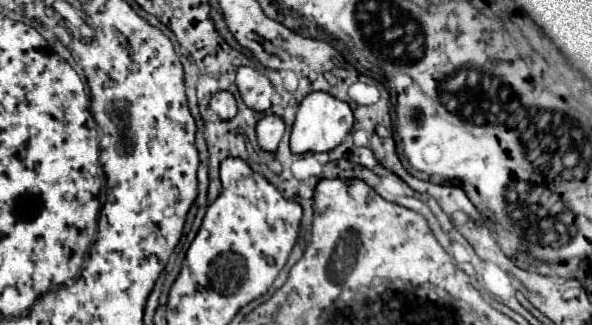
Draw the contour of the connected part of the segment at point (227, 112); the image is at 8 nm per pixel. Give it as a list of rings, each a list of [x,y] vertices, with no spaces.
[[[217,91],[213,97],[211,97],[211,103],[209,107],[213,109],[213,113],[223,119],[223,121],[229,121],[235,117],[237,113],[237,103],[235,103],[235,97],[227,91]]]

